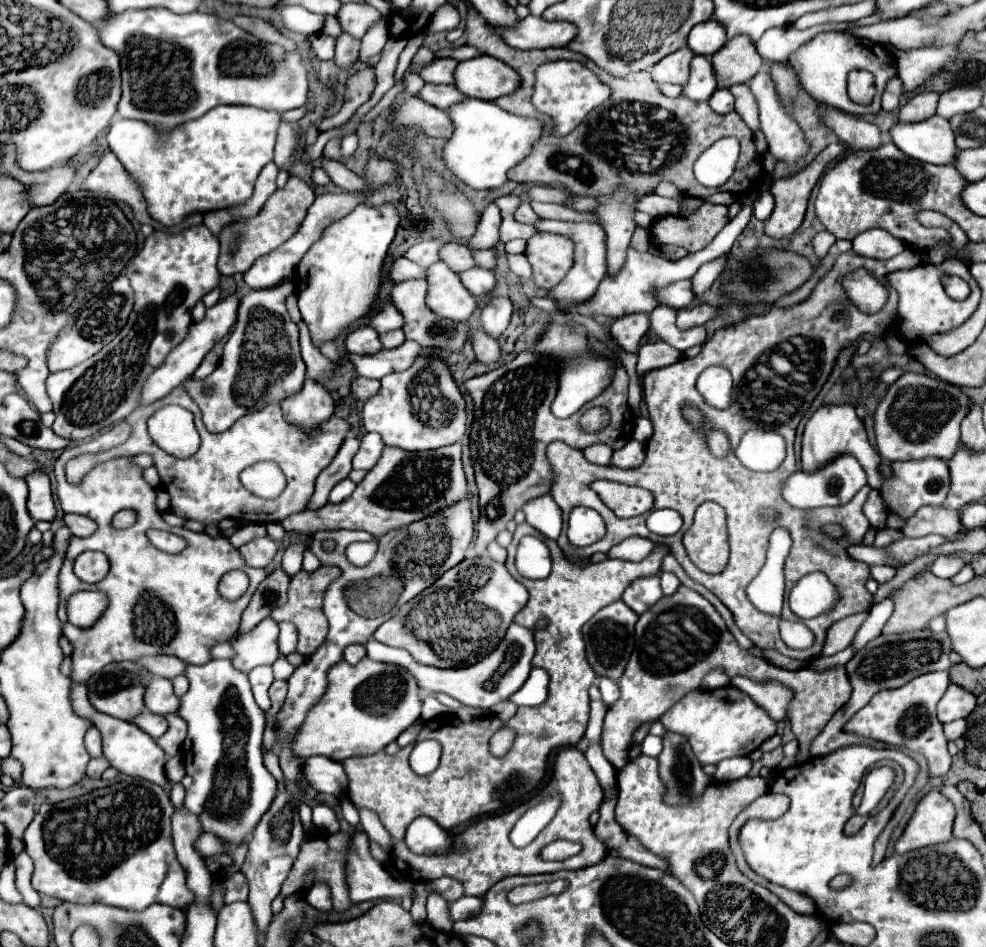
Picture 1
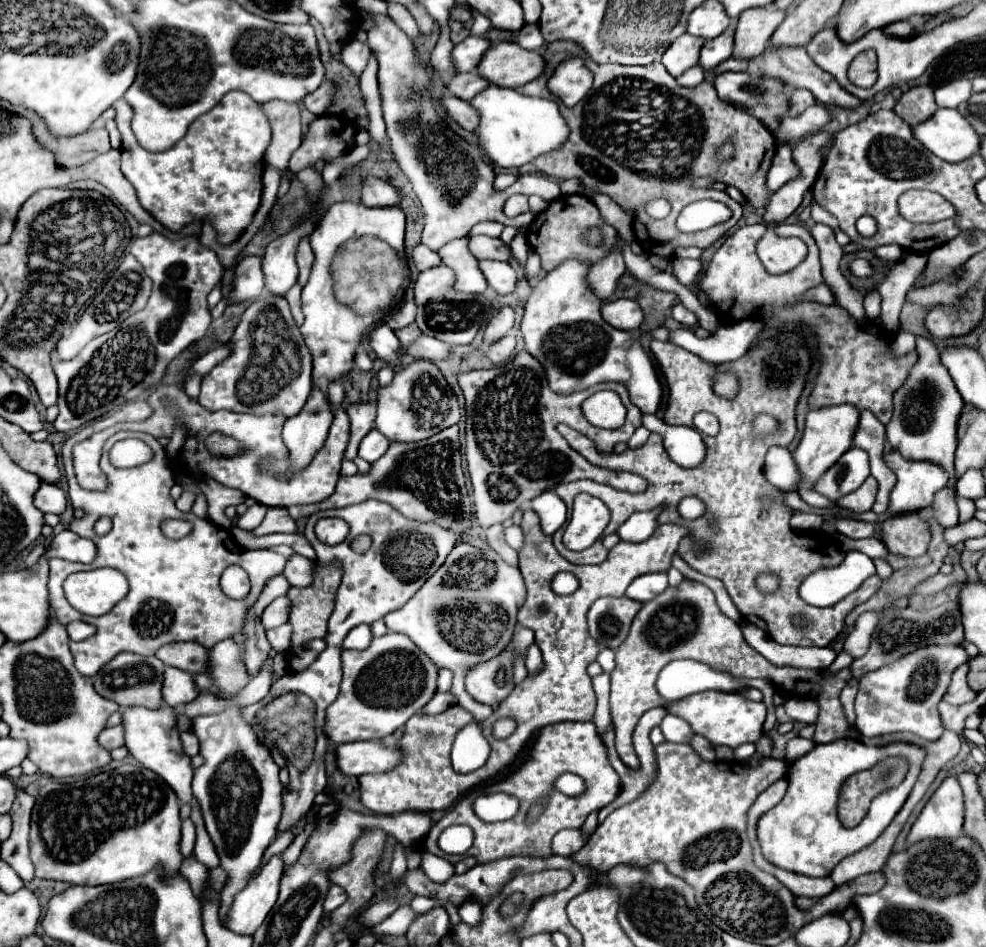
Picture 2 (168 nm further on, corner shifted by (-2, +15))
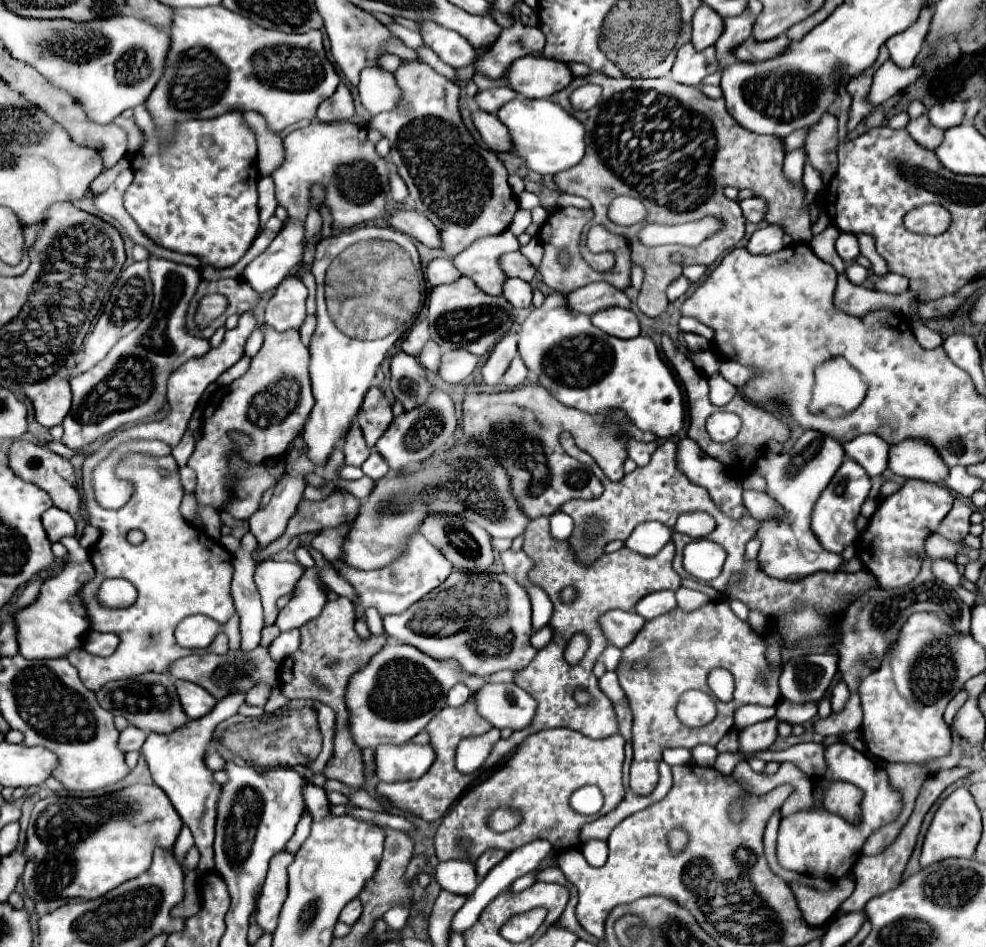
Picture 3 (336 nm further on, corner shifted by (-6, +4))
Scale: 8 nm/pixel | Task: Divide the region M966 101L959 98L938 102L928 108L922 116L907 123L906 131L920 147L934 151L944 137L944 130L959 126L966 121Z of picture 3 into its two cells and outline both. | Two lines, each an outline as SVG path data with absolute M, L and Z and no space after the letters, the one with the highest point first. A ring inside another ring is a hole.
M959 98L935 103L927 111L931 124L942 128L943 131L966 121L966 101Z
M928 111L918 118L910 119L906 131L916 143L920 144L920 147L928 148L931 151L939 146L944 137L942 128L936 127L928 120Z

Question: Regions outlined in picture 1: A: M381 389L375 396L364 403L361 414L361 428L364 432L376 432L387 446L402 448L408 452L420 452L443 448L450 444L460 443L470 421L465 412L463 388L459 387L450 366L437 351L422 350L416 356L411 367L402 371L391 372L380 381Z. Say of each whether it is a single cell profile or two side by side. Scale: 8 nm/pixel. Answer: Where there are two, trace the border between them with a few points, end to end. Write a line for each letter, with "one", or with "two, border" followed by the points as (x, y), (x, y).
A: one

